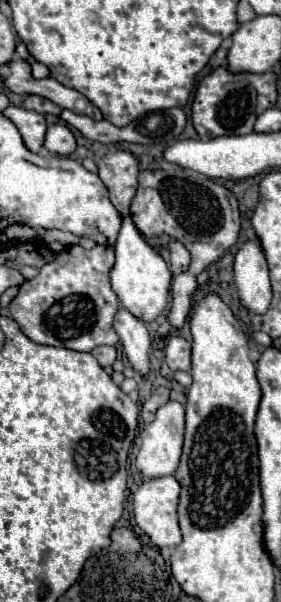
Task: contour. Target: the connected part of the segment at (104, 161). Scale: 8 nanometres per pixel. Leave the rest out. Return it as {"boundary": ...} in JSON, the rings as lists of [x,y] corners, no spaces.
{"boundary":[[[128,150],[104,154],[98,160],[98,176],[110,192],[112,204],[122,216],[130,214],[130,204],[138,188],[138,160]]]}

